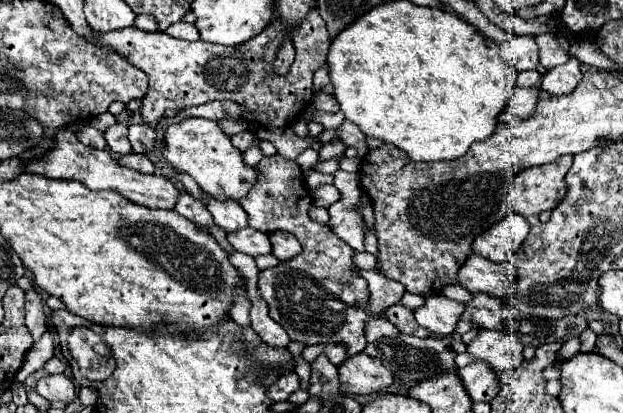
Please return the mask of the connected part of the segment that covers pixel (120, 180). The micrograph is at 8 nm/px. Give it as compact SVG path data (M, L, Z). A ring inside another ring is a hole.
M70 129L60 131L58 139L56 139L56 147L44 159L26 165L26 171L40 173L40 175L46 175L52 179L74 179L74 181L84 183L92 191L110 189L110 191L120 193L128 201L150 207L150 209L174 209L174 205L180 197L180 189L166 177L142 175L142 173L136 173L134 169L126 169L126 167L118 165L118 161L108 151L104 151L104 149L100 151L100 149L82 145Z

